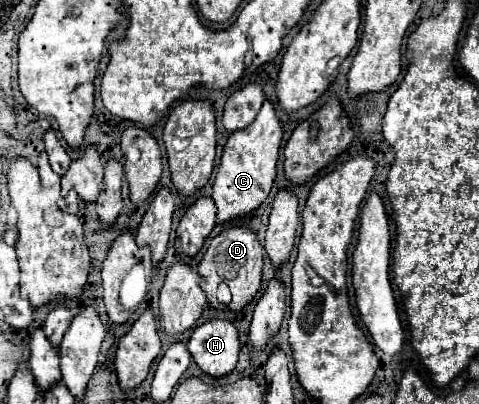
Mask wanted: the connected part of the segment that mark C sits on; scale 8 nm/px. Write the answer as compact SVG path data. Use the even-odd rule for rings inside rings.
M265 100L253 124L229 136L223 156L221 156L219 172L213 182L213 196L211 196L217 206L217 224L225 224L233 218L243 218L265 202L265 198L271 192L275 174L277 174L281 138L283 138L281 124L269 100Z

